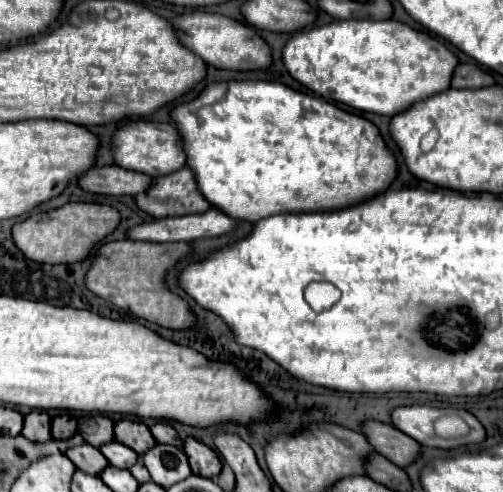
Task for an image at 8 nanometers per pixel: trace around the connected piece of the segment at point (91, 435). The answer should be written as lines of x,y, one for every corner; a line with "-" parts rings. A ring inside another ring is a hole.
84,415
78,421
78,433
86,443
100,449
100,445
114,441
114,421
106,415

